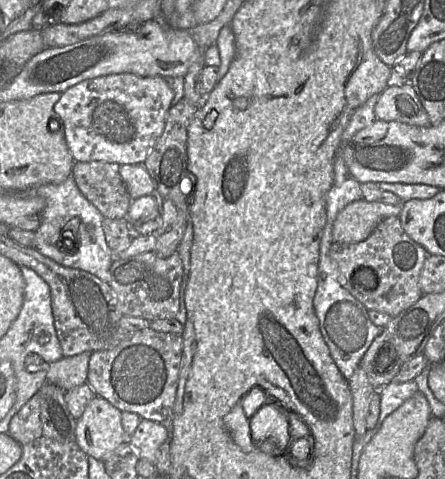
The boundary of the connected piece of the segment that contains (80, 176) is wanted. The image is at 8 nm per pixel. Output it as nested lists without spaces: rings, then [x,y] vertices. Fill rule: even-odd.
[[[75,162],[71,176],[81,193],[107,219],[128,215],[132,202],[119,174],[118,165],[103,162]]]

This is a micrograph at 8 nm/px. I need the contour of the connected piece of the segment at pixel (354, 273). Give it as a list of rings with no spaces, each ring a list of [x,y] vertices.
[[[396,216],[379,222],[364,241],[333,242],[330,256],[338,265],[342,285],[368,311],[376,310],[395,317],[413,306],[423,295],[419,277],[428,253],[408,236]]]

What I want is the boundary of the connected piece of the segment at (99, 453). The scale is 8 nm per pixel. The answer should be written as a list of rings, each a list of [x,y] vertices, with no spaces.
[[[95,396],[77,419],[75,442],[88,456],[104,461],[119,445],[127,440],[121,423],[122,412],[106,399]]]

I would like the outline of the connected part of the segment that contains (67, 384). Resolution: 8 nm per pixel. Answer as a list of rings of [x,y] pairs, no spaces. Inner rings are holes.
[[[92,352],[62,357],[49,365],[46,380],[64,391],[87,382],[89,360]]]

